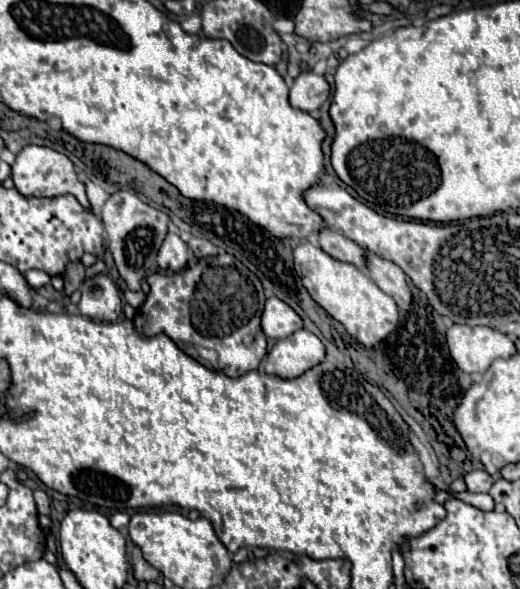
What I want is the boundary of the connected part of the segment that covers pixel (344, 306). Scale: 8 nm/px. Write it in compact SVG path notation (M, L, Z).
M301 242L293 250L293 260L295 272L303 280L303 286L307 288L311 298L319 306L323 306L335 320L339 320L363 346L375 346L377 342L387 338L391 330L395 330L399 320L395 300L387 296L363 270L349 262L335 260L311 242Z

